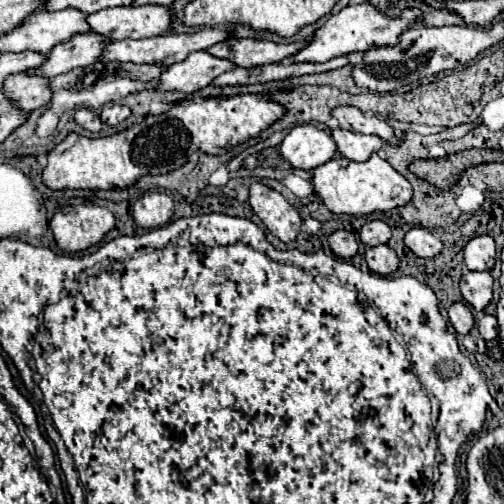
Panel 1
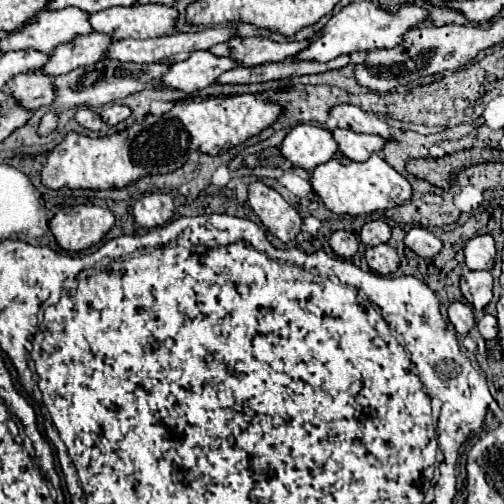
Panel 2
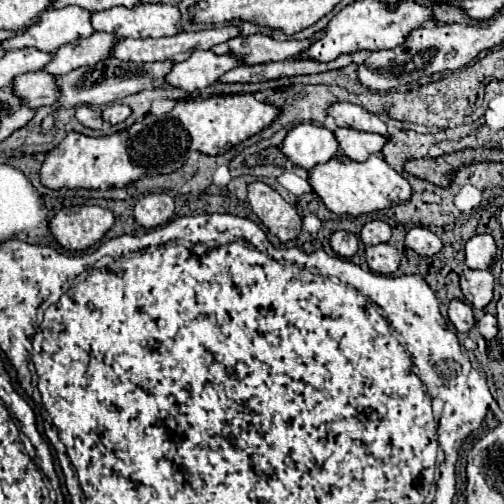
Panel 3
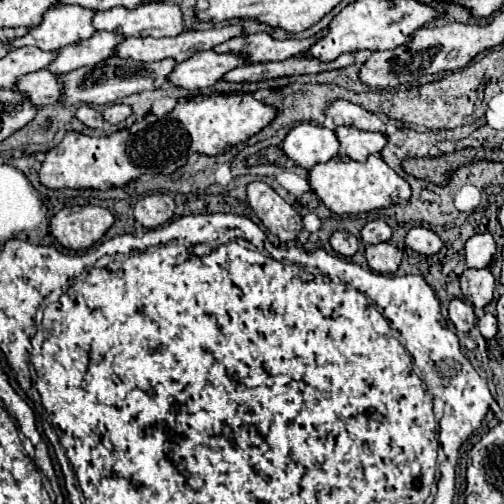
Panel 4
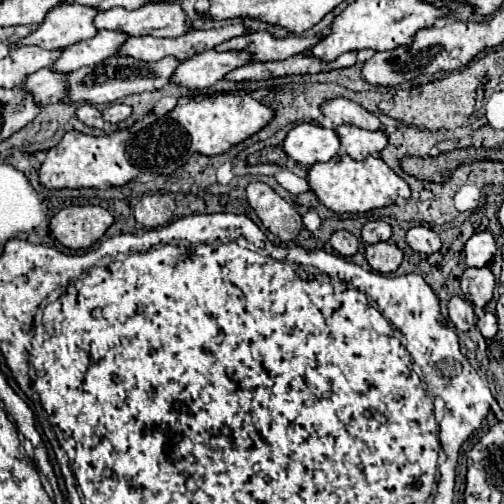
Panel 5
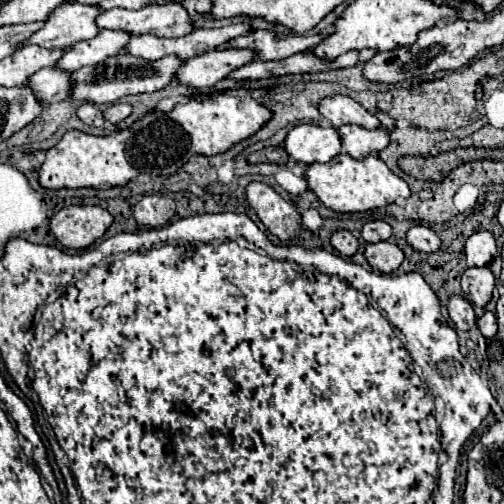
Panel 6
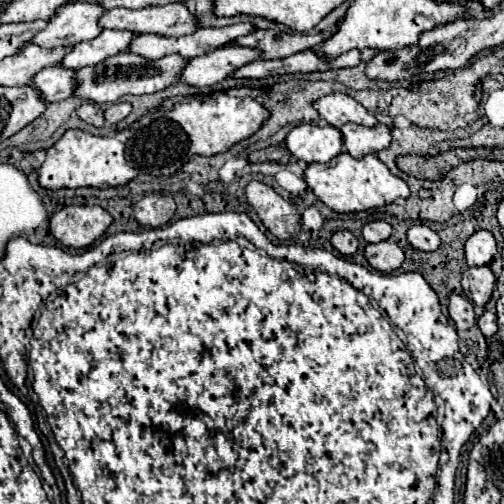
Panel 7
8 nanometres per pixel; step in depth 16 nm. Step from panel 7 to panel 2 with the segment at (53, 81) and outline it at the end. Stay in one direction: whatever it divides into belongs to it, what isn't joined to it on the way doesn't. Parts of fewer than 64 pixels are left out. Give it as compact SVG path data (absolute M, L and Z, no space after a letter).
M16 74L6 82L6 92L26 110L38 110L40 106L52 104L54 90L50 76Z

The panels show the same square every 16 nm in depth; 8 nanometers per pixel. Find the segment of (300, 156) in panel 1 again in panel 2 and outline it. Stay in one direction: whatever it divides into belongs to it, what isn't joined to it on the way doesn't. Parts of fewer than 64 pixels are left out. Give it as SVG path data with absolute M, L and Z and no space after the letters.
M312 124L294 126L280 146L280 154L290 160L294 168L304 168L308 172L328 162L336 150L332 134Z

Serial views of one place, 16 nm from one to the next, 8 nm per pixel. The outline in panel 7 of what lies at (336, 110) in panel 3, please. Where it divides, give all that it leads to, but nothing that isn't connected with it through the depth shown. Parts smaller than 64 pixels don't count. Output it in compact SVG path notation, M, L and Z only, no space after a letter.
M330 94L320 98L316 104L316 110L320 112L322 118L326 118L332 126L342 126L348 122L372 128L378 124L376 116L370 114L362 104L358 104L354 98L346 94Z

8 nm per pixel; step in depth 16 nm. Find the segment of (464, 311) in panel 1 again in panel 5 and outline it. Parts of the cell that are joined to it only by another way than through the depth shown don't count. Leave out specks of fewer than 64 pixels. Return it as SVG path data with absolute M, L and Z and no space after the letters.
M454 296L450 300L448 316L454 322L456 330L460 330L460 332L468 332L476 324L476 314L472 310L472 304L466 302L464 298L458 298L458 296Z

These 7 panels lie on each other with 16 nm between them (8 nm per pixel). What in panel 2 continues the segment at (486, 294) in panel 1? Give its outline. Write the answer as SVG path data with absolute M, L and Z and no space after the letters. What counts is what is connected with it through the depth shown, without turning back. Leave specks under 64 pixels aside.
M464 270L460 278L460 290L472 308L482 310L492 300L492 274L486 270Z

